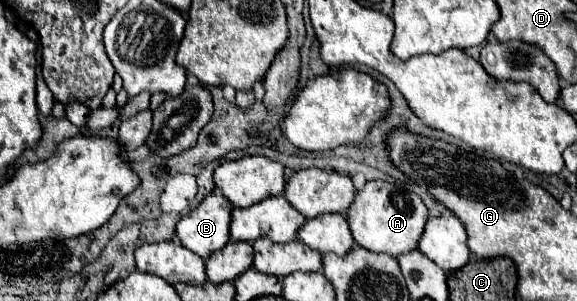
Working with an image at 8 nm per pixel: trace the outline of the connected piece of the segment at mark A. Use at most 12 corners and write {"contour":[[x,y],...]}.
{"contour":[[368,181],[346,211],[360,247],[416,249],[428,211],[416,193]]}

